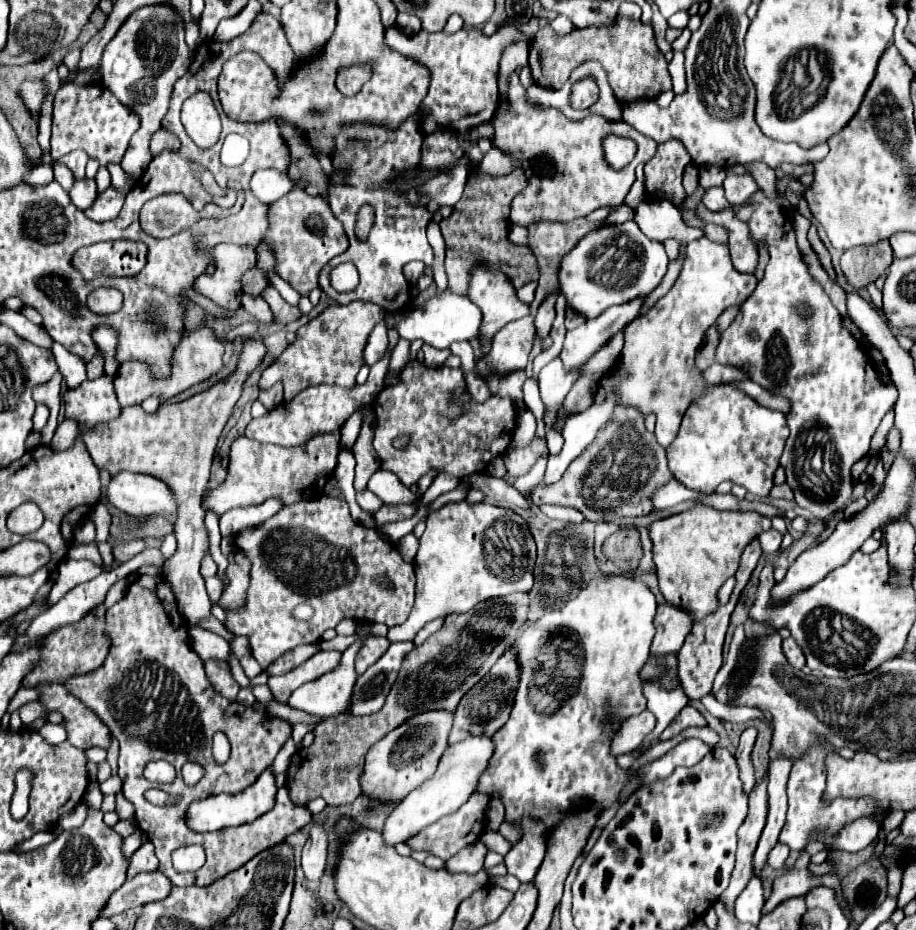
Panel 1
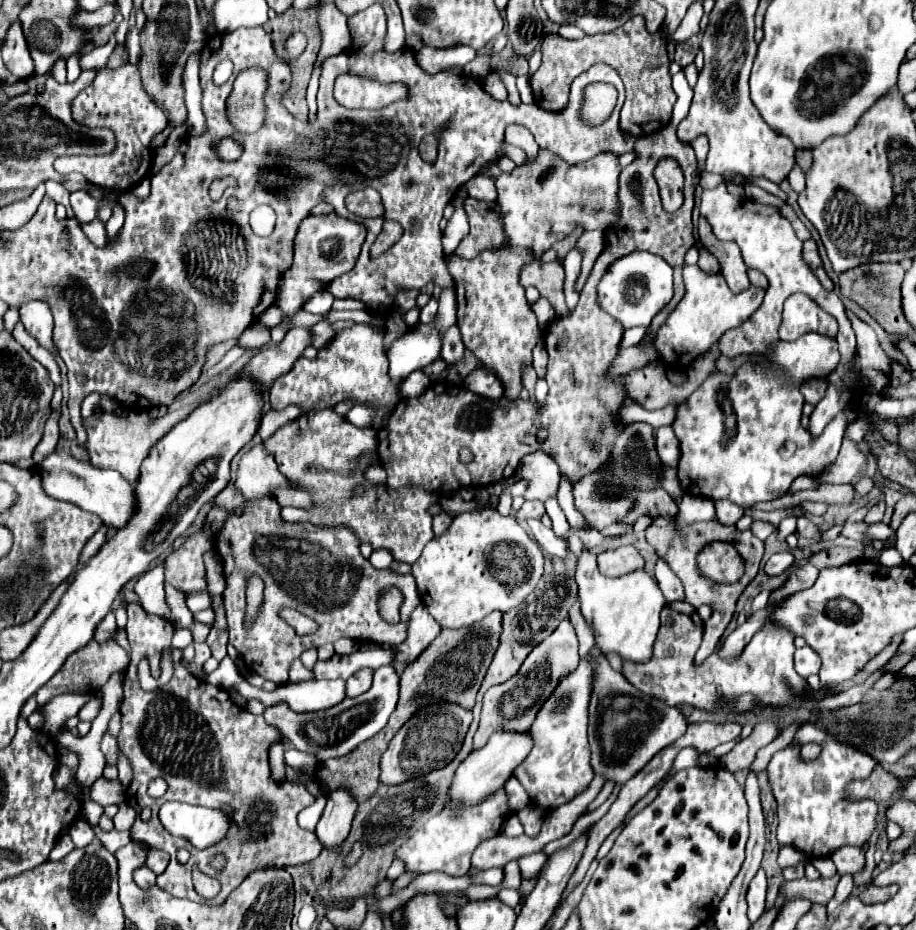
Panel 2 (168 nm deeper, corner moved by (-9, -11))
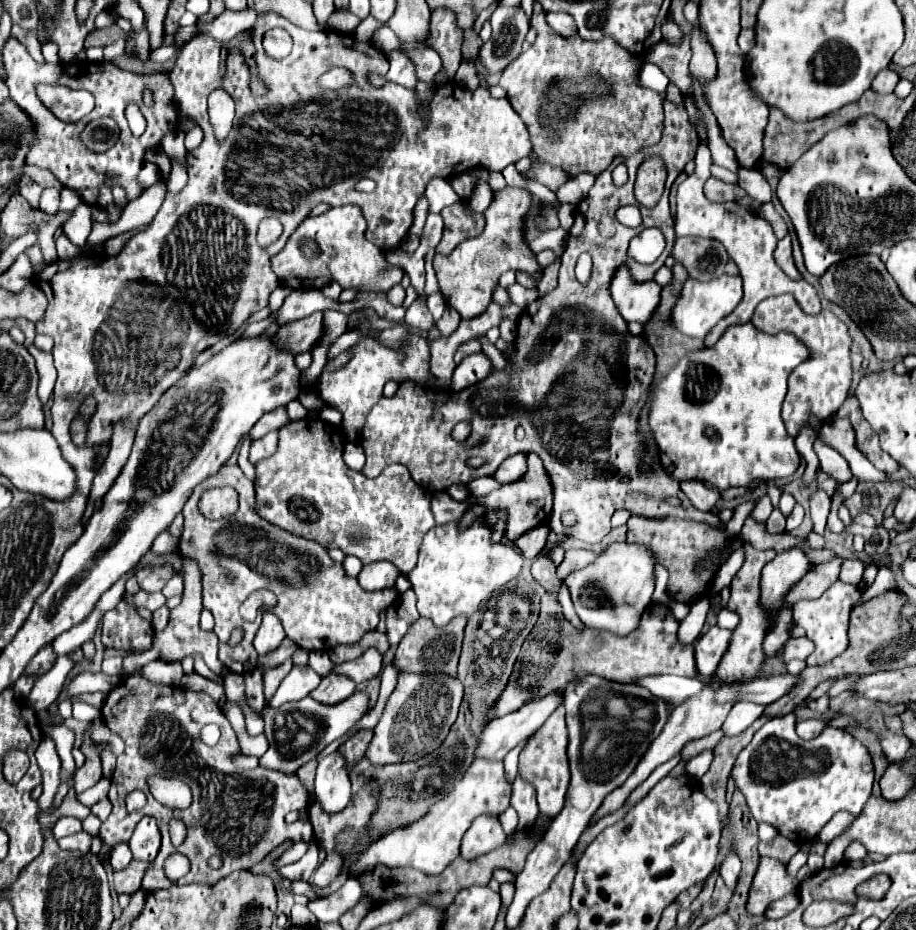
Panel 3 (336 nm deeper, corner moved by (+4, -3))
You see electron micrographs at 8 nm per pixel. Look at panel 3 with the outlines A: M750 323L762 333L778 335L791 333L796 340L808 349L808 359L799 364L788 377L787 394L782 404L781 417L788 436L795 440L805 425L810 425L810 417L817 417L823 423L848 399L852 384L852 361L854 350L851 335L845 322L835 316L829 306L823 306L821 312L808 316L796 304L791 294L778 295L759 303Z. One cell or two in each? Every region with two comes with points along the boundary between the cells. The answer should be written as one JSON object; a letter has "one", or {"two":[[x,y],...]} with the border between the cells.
{"A":"one"}

